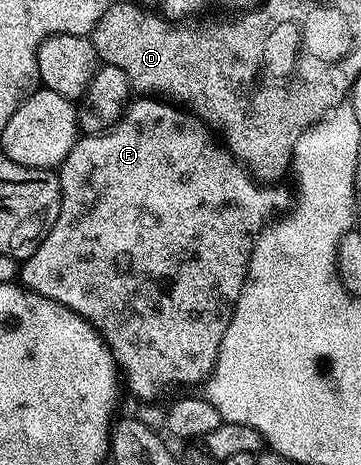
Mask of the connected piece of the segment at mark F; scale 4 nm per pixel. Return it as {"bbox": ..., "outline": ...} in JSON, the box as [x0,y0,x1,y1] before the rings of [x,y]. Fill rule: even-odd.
{"bbox":[21,97,285,399],"outline":[[[157,97],[135,98],[123,111],[117,123],[107,131],[101,131],[98,135],[82,135],[78,142],[72,145],[57,176],[62,190],[60,213],[56,217],[56,225],[48,229],[37,249],[21,264],[21,286],[64,305],[80,318],[86,319],[109,347],[125,386],[126,383],[130,386],[130,391],[136,398],[158,399],[177,387],[190,387],[193,383],[205,384],[214,373],[220,345],[224,341],[224,333],[234,312],[234,303],[242,292],[242,283],[246,279],[254,243],[271,222],[270,214],[273,213],[274,206],[285,201],[285,193],[273,191],[270,188],[273,186],[263,185],[255,179],[197,115],[191,115],[189,111],[179,109]]]}

